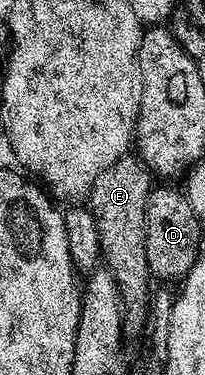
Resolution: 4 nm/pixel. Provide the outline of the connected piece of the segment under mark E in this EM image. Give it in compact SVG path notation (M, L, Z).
M125 156L104 168L91 188L88 210L94 213L94 226L98 229L98 246L102 249L105 269L114 278L114 283L123 299L149 299L152 294L152 275L148 268L148 252L144 236L144 212L152 189L152 174L137 157Z

